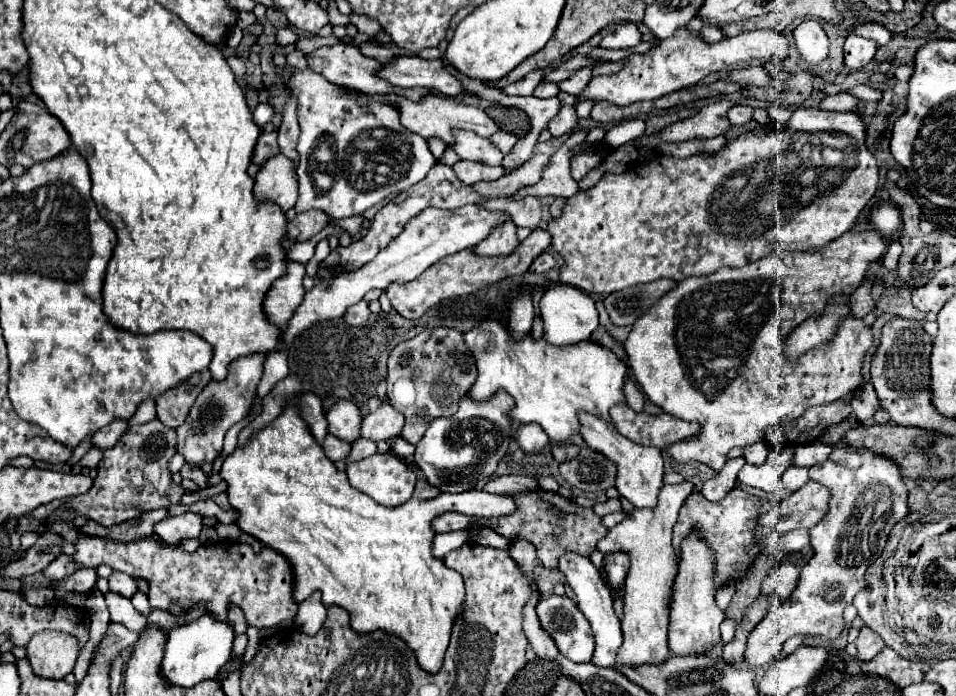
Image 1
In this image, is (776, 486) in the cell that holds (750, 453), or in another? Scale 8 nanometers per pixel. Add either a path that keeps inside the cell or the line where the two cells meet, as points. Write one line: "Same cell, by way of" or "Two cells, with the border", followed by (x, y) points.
Two cells, with the border (747, 462), (751, 463), (752, 465), (761, 465), (762, 463), (765, 463), (767, 459), (767, 452), (769, 446)

